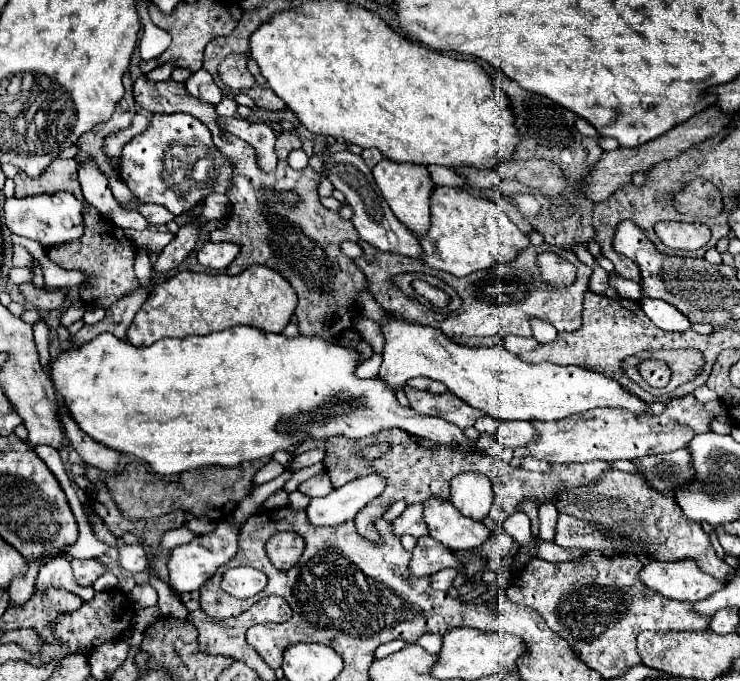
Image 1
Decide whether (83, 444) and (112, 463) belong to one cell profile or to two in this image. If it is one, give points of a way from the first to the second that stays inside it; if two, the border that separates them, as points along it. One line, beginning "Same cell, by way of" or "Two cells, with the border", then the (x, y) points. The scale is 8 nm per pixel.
Same cell, by way of (97, 458)

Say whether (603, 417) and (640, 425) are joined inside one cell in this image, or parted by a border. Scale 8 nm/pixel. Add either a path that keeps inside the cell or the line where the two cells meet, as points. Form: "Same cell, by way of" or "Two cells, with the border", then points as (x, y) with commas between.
Same cell, by way of (605, 415), (619, 426)

